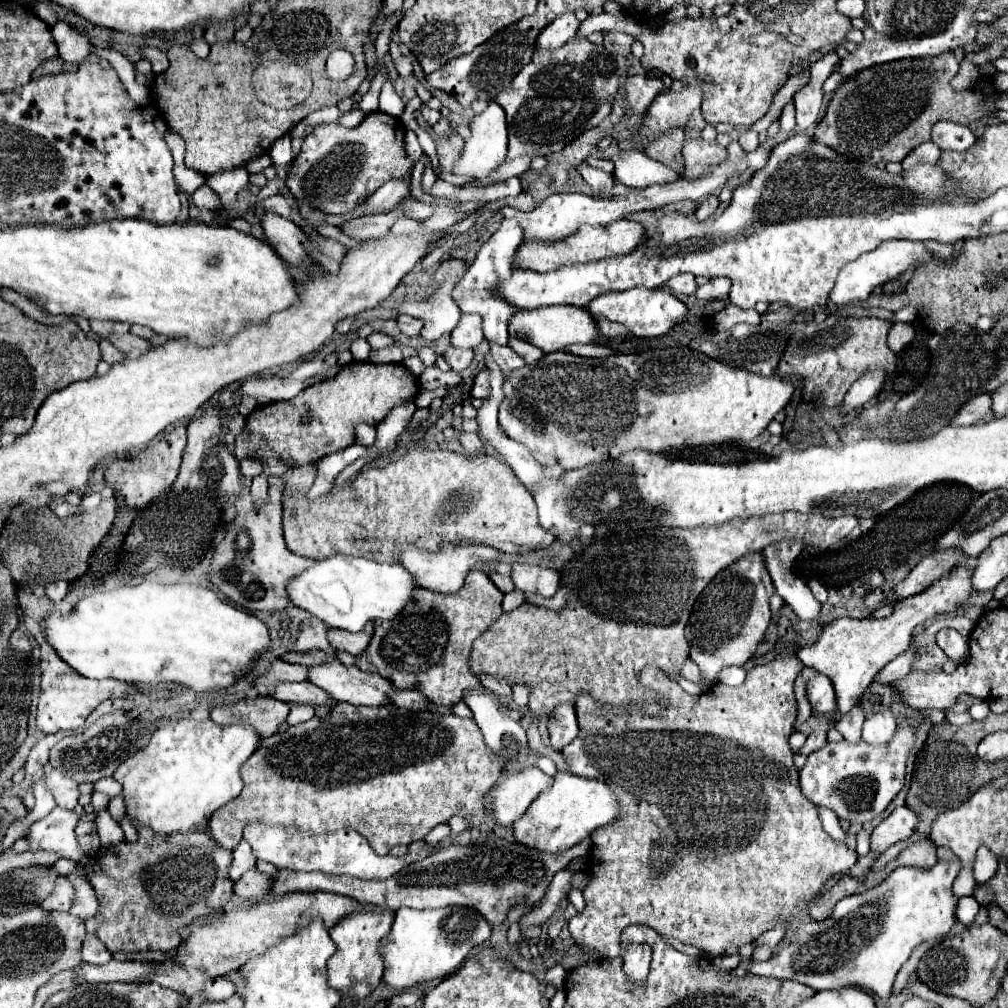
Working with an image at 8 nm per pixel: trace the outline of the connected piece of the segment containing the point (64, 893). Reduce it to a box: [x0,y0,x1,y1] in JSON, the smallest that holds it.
[38,877,76,911]

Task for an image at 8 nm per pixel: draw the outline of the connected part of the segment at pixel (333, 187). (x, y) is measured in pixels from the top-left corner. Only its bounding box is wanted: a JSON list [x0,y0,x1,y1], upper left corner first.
[286,111,414,215]

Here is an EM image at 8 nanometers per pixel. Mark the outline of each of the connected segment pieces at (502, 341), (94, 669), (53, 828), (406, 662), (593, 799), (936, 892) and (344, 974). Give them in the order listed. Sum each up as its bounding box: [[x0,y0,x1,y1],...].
[[452,219,522,345],[44,581,270,693],[30,807,84,861],[356,571,502,707],[512,773,620,853],[748,861,960,999],[328,911,394,997]]

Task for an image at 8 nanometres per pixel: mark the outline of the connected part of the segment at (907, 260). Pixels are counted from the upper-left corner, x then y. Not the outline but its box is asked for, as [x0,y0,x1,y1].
[830,241,932,305]

